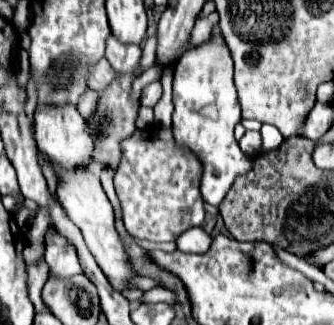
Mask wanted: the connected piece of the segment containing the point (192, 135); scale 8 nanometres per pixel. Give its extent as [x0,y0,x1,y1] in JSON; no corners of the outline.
[172,29,258,205]

